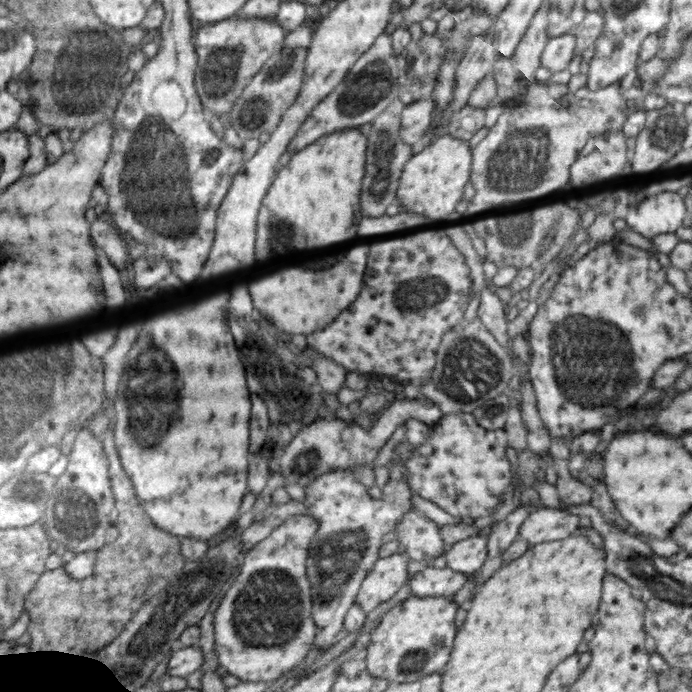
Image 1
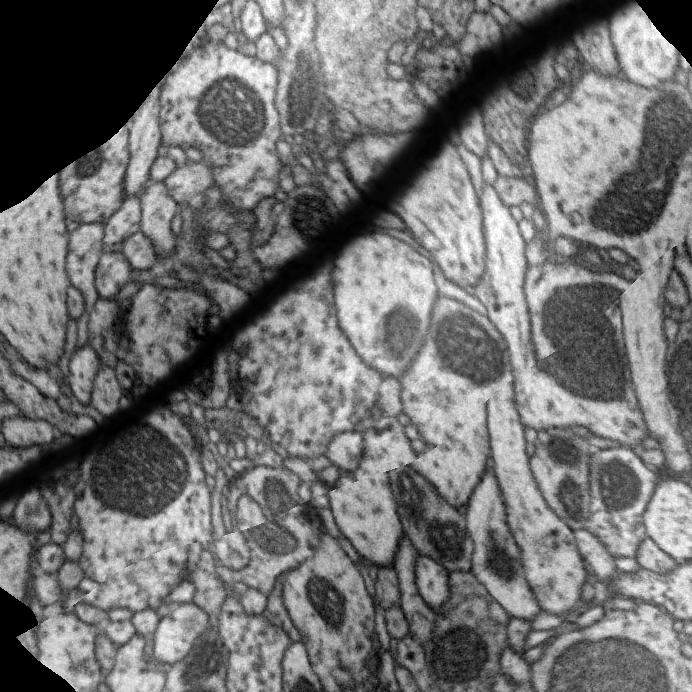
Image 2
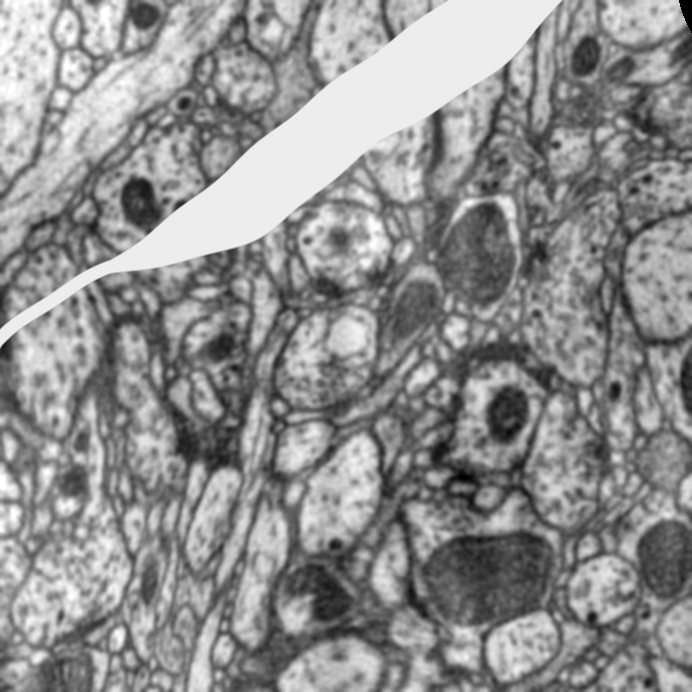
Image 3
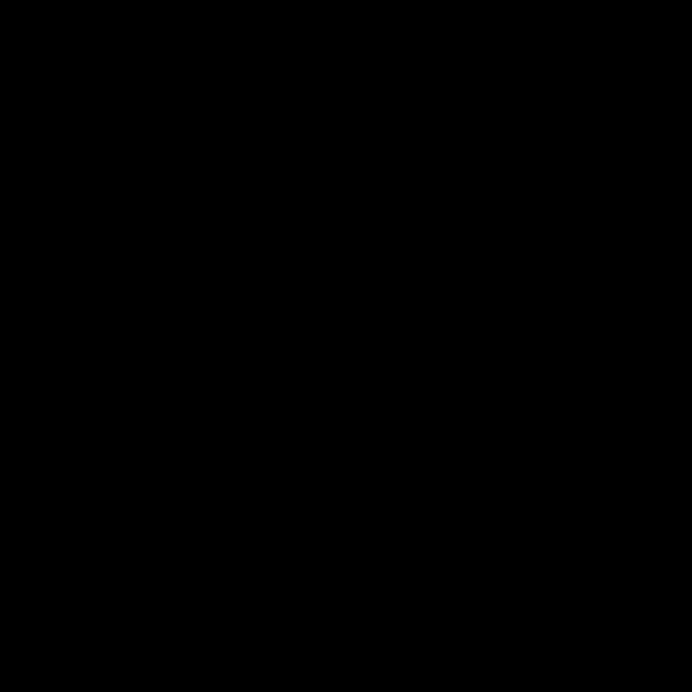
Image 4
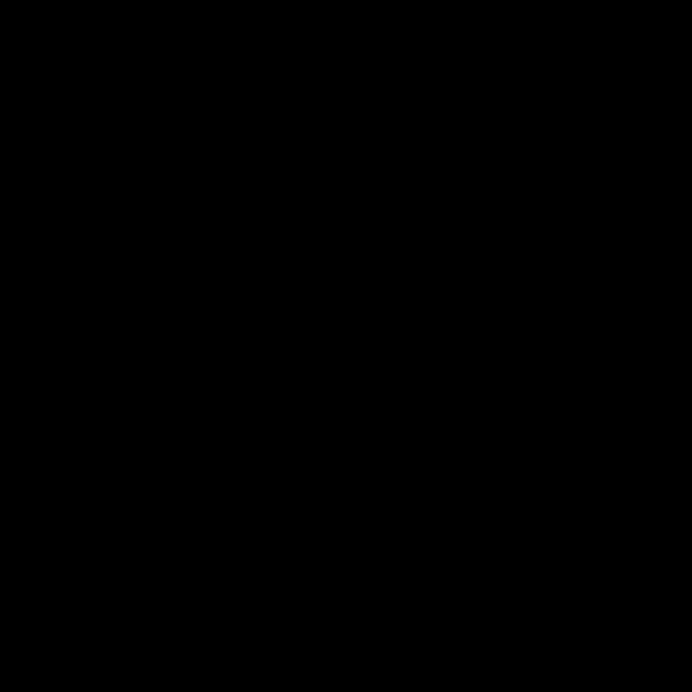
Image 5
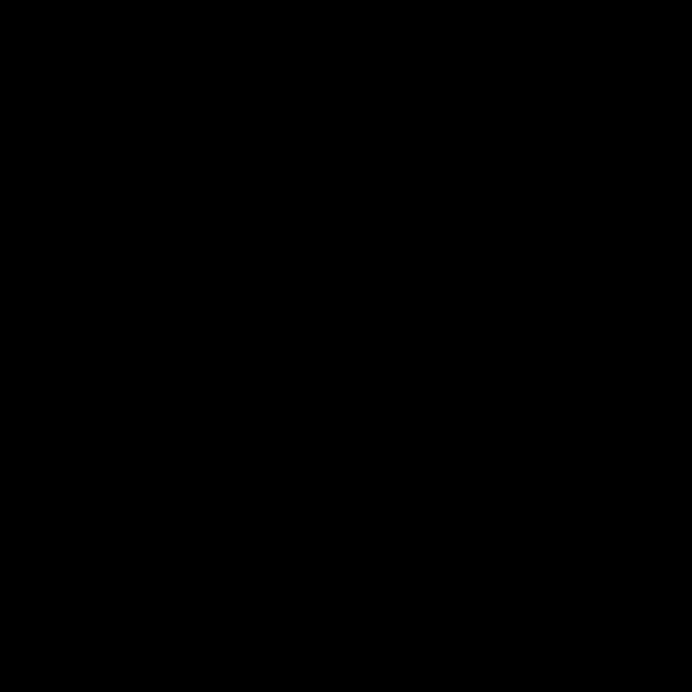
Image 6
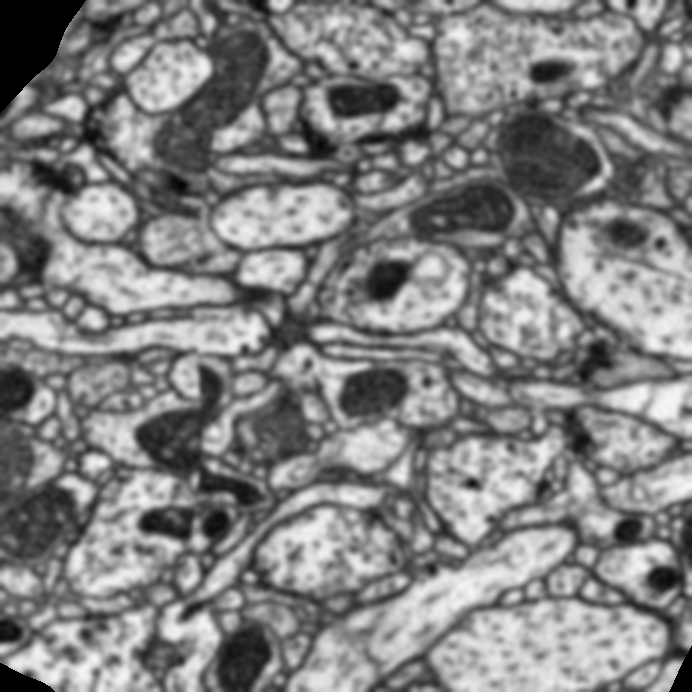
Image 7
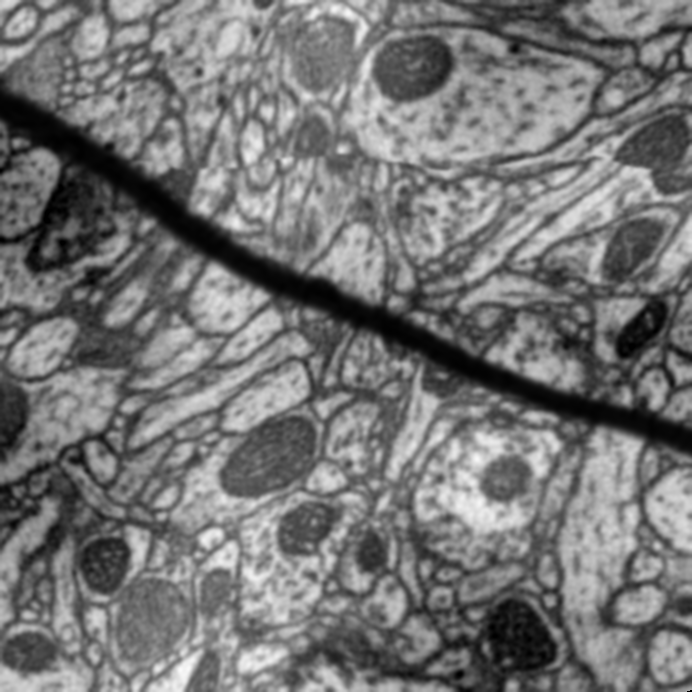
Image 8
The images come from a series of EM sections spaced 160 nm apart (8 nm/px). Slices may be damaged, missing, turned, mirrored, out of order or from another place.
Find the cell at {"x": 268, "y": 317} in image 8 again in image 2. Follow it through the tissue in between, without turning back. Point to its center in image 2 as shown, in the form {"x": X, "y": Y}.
{"x": 431, "y": 584}

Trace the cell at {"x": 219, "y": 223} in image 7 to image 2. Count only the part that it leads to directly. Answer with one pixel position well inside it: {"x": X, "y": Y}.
{"x": 458, "y": 395}

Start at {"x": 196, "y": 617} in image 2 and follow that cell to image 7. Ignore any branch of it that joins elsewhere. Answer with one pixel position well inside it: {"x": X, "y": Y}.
{"x": 176, "y": 623}

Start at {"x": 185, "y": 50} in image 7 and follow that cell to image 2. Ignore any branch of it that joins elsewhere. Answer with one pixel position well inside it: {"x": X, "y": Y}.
{"x": 675, "y": 522}

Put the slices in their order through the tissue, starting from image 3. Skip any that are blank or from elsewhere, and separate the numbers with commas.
3, 7, 8, 1, 2

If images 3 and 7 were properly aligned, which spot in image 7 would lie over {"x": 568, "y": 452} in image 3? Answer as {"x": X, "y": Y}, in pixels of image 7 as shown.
{"x": 372, "y": 43}

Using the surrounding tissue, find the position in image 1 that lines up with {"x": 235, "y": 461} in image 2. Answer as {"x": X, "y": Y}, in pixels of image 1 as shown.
{"x": 511, "y": 292}

